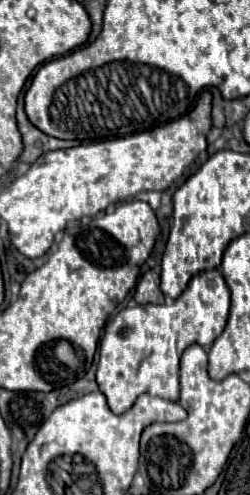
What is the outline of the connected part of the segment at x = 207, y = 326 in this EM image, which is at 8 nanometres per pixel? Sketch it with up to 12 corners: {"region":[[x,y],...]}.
{"region":[[199,272],[171,304],[121,310],[99,344],[115,414],[179,398],[179,358],[229,316],[223,274]]}

